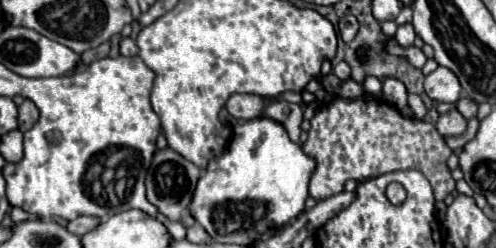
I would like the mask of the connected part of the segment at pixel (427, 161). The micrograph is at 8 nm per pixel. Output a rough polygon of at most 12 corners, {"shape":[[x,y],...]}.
{"shape":[[364,94],[334,98],[302,150],[324,200],[410,168],[436,200],[454,192],[434,124]]}

